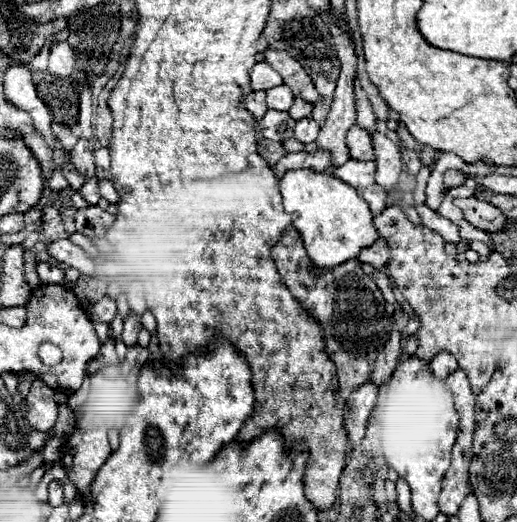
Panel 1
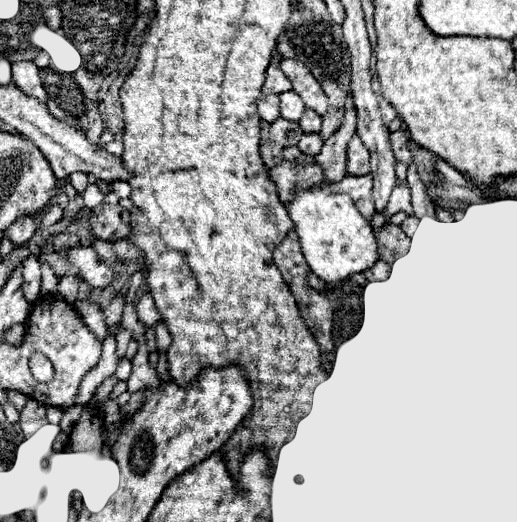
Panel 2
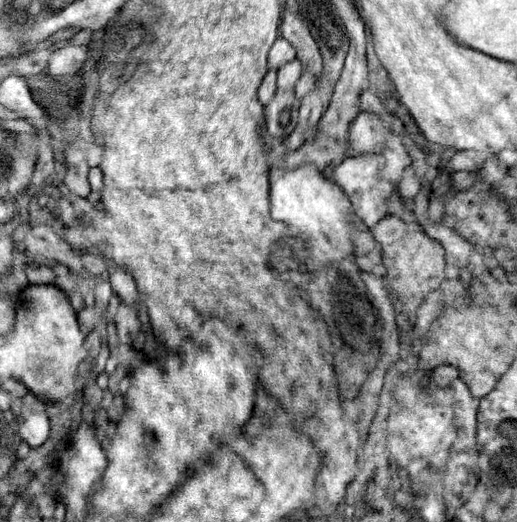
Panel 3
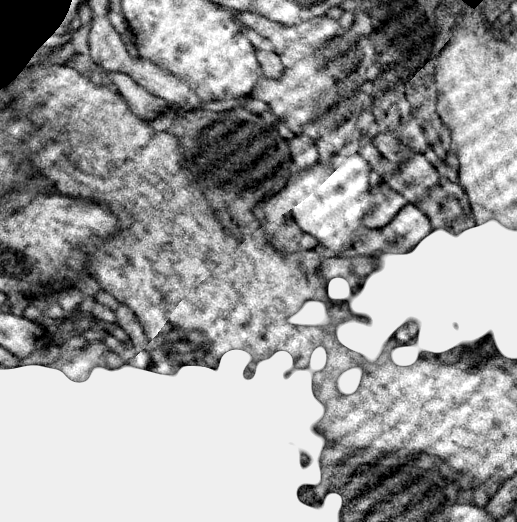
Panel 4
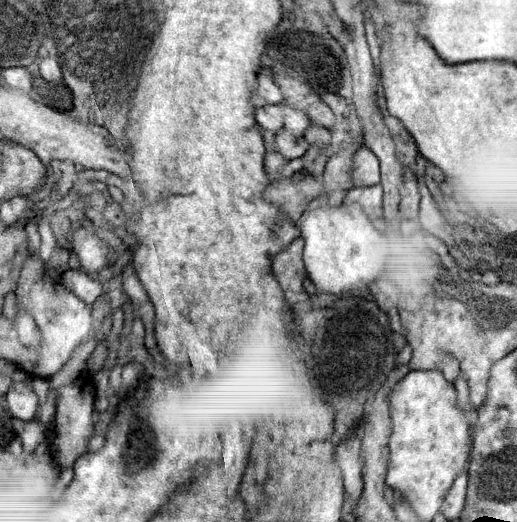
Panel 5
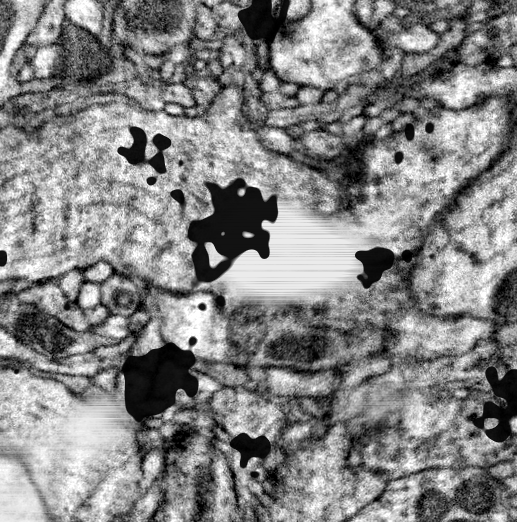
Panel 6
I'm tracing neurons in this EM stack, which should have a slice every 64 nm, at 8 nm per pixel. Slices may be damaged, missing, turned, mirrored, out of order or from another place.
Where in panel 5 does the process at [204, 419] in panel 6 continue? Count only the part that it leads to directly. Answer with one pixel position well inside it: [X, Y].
[406, 153]

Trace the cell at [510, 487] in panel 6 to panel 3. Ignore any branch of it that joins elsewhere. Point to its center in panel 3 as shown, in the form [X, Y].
[492, 513]

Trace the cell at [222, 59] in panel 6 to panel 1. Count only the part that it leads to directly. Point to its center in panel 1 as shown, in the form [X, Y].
[62, 251]

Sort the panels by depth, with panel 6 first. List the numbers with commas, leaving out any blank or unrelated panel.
6, 3, 1, 2, 5, 4

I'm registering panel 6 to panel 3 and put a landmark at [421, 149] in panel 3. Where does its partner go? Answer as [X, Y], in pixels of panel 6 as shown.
[145, 425]

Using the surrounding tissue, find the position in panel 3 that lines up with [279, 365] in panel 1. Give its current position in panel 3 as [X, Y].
[277, 365]

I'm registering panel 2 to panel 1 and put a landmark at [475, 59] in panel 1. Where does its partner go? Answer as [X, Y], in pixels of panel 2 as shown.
[482, 42]

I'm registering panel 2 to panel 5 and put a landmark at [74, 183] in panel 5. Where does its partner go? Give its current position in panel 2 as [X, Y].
[86, 201]

